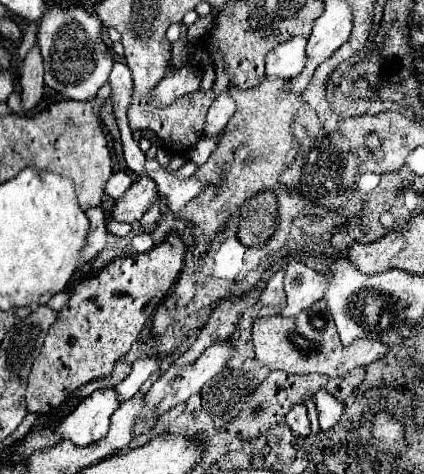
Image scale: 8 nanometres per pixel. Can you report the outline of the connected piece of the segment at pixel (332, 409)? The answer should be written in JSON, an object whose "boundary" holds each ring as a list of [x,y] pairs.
{"boundary":[[[320,389],[314,395],[314,403],[316,403],[316,411],[318,411],[318,419],[320,419],[320,429],[332,429],[340,415],[342,415],[342,403],[338,399],[334,399],[330,393],[326,393],[324,389]]]}

